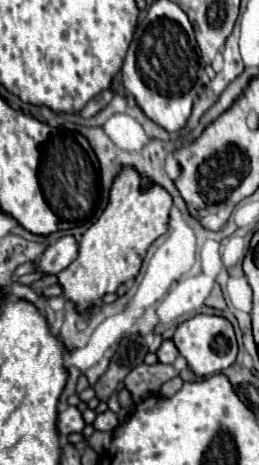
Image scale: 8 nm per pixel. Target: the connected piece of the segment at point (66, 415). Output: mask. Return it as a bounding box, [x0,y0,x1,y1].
[57,407,85,437]

